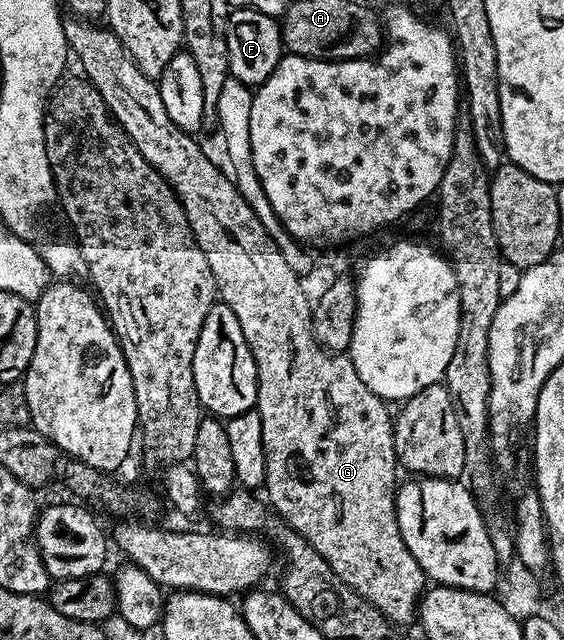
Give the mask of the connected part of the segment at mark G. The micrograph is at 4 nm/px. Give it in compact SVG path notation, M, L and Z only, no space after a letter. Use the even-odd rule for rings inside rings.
M67 16L63 18L63 31L67 37L70 53L74 57L75 54L79 57L79 62L83 65L84 70L82 70L82 73L94 84L97 92L101 92L111 117L127 133L129 140L137 148L137 152L141 152L141 156L145 156L149 165L171 185L172 192L179 197L185 216L189 220L189 228L193 232L201 252L205 252L205 260L209 260L209 268L213 268L213 280L218 297L229 308L233 308L233 316L237 316L237 324L241 324L241 332L245 332L245 340L249 344L249 352L253 356L257 368L257 384L259 385L257 409L261 416L265 468L267 469L265 479L267 494L265 493L265 498L270 509L282 518L288 526L292 526L325 559L329 568L333 568L333 572L339 577L339 581L344 582L346 586L353 587L361 596L365 596L365 600L369 600L369 604L377 607L389 621L396 624L414 623L417 618L419 600L425 593L429 579L423 573L421 564L417 564L417 560L413 560L413 552L409 552L409 548L405 548L405 540L401 540L401 532L397 524L397 512L395 511L395 492L397 489L397 481L395 482L395 470L397 471L395 428L392 411L387 411L388 403L384 399L378 398L365 384L365 380L361 380L361 376L357 376L357 368L353 368L347 354L331 354L320 346L319 341L315 338L315 329L311 327L313 302L312 299L307 299L307 294L303 291L302 284L299 283L300 275L287 263L281 248L277 248L277 244L273 244L273 236L269 236L269 232L265 232L265 224L261 224L261 220L257 220L257 212L253 212L253 208L249 208L245 196L241 196L241 192L235 187L234 181L226 173L223 175L215 167L214 160L191 139L194 137L188 131L177 128L177 124L173 124L173 120L169 120L169 112L165 112L165 103L161 101L161 92L156 79L145 76L145 72L141 72L141 68L137 68L137 64L121 44L121 40L117 40L115 33L106 25L87 21L86 18Z

